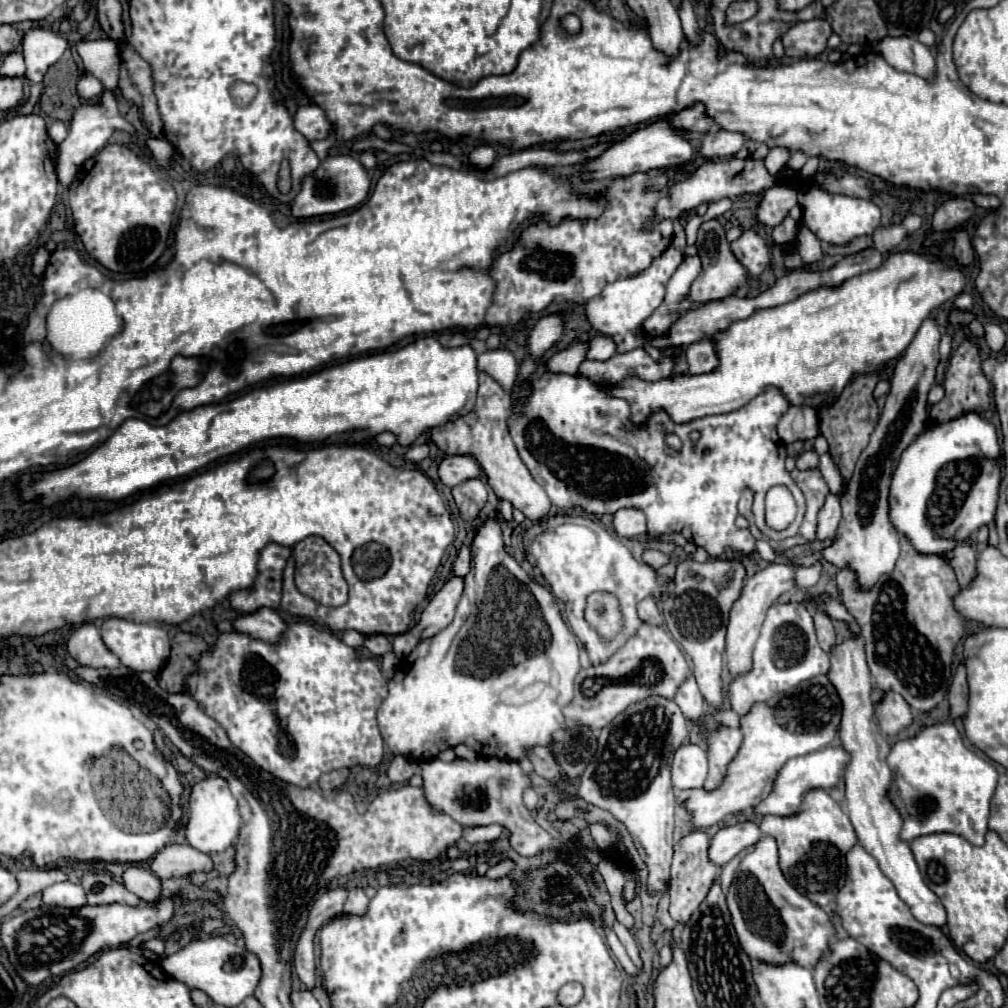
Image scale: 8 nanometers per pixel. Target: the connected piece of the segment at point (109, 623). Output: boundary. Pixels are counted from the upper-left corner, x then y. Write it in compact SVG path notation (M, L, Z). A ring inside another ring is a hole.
M108 617L102 623L102 639L106 643L106 647L118 655L118 659L122 661L122 665L130 667L130 669L138 669L138 671L160 671L170 655L170 637L168 633L156 625L156 623L132 623L132 621L124 621L118 617Z

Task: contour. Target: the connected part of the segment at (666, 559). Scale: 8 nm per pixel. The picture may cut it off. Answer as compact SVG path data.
M644 551L642 561L650 563L652 567L664 567L666 563L670 563L670 555L666 555L662 551Z

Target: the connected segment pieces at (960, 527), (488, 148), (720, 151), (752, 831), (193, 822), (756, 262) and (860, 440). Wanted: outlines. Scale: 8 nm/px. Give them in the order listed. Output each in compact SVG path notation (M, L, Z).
M966 413L954 421L932 425L928 427L920 437L914 439L912 445L902 453L900 463L894 471L892 485L890 485L890 521L896 527L900 535L908 539L908 543L916 549L920 555L946 555L948 551L942 545L926 545L926 535L934 539L952 539L956 543L950 543L950 547L956 547L964 543L974 531L978 531L982 525L994 521L996 513L996 501L998 501L998 487L1000 487L1000 445L998 435L992 423L984 421L982 415Z
M478 145L470 155L470 163L476 165L476 167L490 167L496 159L496 153L494 153L494 147L492 145Z
M712 129L704 139L702 139L702 157L732 157L744 147L746 135L738 131L724 131L724 129Z
M744 821L744 823L736 823L730 827L720 829L710 843L710 859L716 865L726 865L732 857L736 857L742 849L758 843L762 839L762 831L758 827L758 823L754 821Z
M206 777L192 787L190 795L190 819L186 825L186 839L192 847L202 853L222 853L230 849L240 833L242 815L236 797L230 793L230 787L222 777Z
M746 229L732 245L734 257L746 267L752 279L760 277L760 273L770 265L770 251L762 237L758 237L752 229Z
M858 375L852 379L852 383L842 391L842 395L838 397L838 401L830 407L822 407L822 411L818 413L820 419L820 433L826 437L826 441L830 443L830 455L834 459L834 463L838 465L842 477L846 481L850 481L852 473L854 473L854 465L862 453L862 449L868 445L870 435L878 423L878 405L872 397L872 391L878 383L878 375Z

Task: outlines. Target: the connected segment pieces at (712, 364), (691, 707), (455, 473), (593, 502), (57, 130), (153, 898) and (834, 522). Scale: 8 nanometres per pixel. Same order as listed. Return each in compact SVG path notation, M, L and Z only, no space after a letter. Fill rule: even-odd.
M698 341L686 347L686 359L692 375L710 373L718 367L718 355L712 341Z
M690 677L690 681L686 681L686 685L682 685L682 689L678 689L676 697L674 697L676 705L680 707L680 711L684 713L686 719L698 723L704 715L704 697L698 691L698 685L694 681L694 677Z
M454 455L454 457L444 457L444 461L438 467L438 475L444 485L454 487L454 485L460 485L468 479L480 477L482 467L478 465L478 461L474 457Z
M546 371L542 377L534 379L534 393L530 395L530 405L526 405L526 413L514 413L512 409L508 421L512 441L516 443L516 449L524 465L528 467L532 477L546 489L548 497L556 507L582 507L590 515L614 515L618 509L634 507L644 511L648 519L650 537L662 533L682 533L694 545L704 547L710 553L710 557L722 559L726 549L736 551L744 557L756 553L756 539L752 537L752 533L748 529L738 529L734 525L738 517L736 503L744 487L786 485L796 501L804 499L802 491L784 467L786 445L784 441L780 441L776 433L776 423L790 405L782 397L782 393L778 393L778 389L766 389L766 393L760 393L742 409L692 419L680 425L674 423L664 409L652 413L644 425L634 425L630 403L626 399L612 397L610 389L612 385L594 383L582 375ZM662 425L666 425L666 429L682 437L684 449L680 455L670 457L664 451ZM694 429L702 433L698 441L692 441L688 437L688 433Z
M54 121L54 123L48 127L48 133L50 133L52 141L54 141L56 145L60 145L60 143L66 139L66 133L68 133L68 129L66 129L66 125L64 125L62 121Z
M128 867L122 875L126 889L136 893L142 901L154 905L160 901L162 895L162 883L158 877L154 877L148 869L144 867Z
M828 495L826 503L818 515L818 539L826 541L832 539L836 533L836 527L840 523L842 511L840 511L840 499L836 495Z

